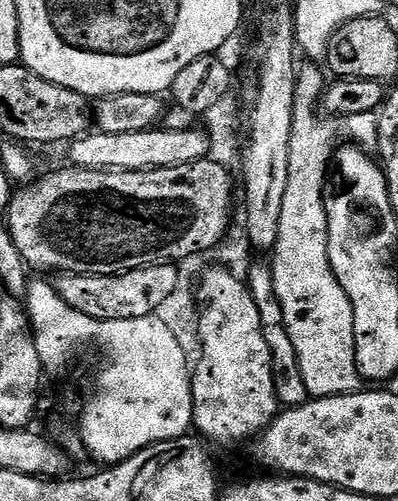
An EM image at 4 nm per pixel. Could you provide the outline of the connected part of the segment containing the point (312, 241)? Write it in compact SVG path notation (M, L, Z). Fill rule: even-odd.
M304 60L299 62L296 70L290 135L290 176L282 203L282 219L278 219L276 248L270 259L273 283L281 301L285 327L295 339L320 337L324 329L348 331L352 327L352 304L330 267L328 254L328 220L324 195L334 145L328 141L316 141L316 133L312 130L316 125L316 109L318 113L326 88L322 69L321 73L314 62Z

